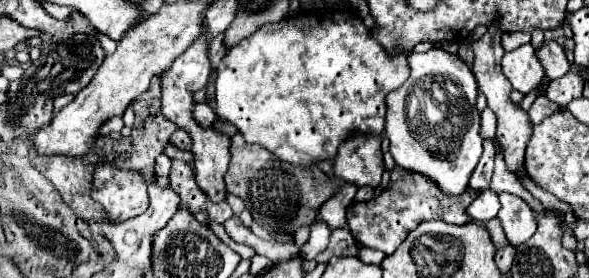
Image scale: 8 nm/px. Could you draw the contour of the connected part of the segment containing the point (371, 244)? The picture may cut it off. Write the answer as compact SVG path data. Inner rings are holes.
M395 168L391 172L389 186L377 198L365 204L349 204L347 224L361 246L381 250L383 254L393 254L405 236L425 220L445 220L449 224L469 222L471 218L465 214L465 208L475 200L475 196L477 194L471 188L467 188L463 196L443 196L443 192L439 192L435 184L429 184L425 176Z

